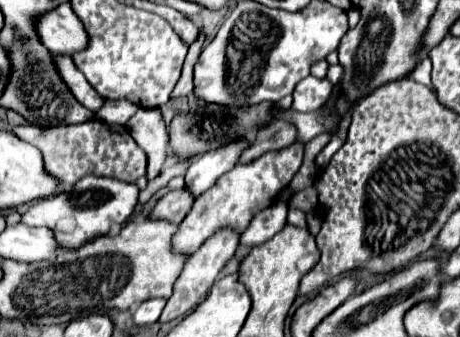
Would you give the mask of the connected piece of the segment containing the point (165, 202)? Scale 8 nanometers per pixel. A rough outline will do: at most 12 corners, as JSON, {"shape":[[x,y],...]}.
{"shape":[[187,189],[169,191],[147,219],[179,225],[193,205]]}

